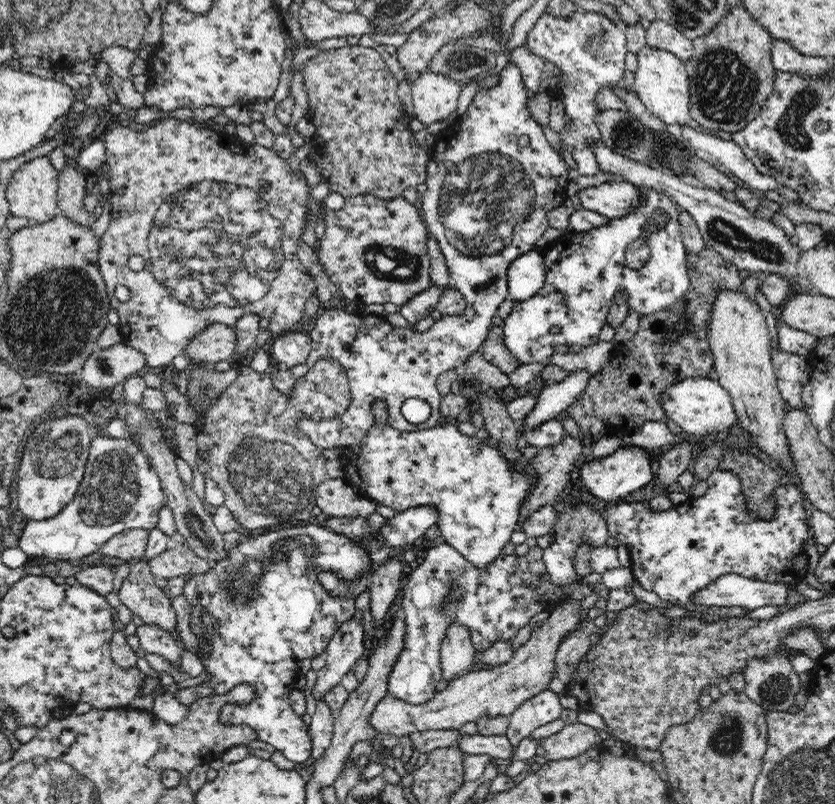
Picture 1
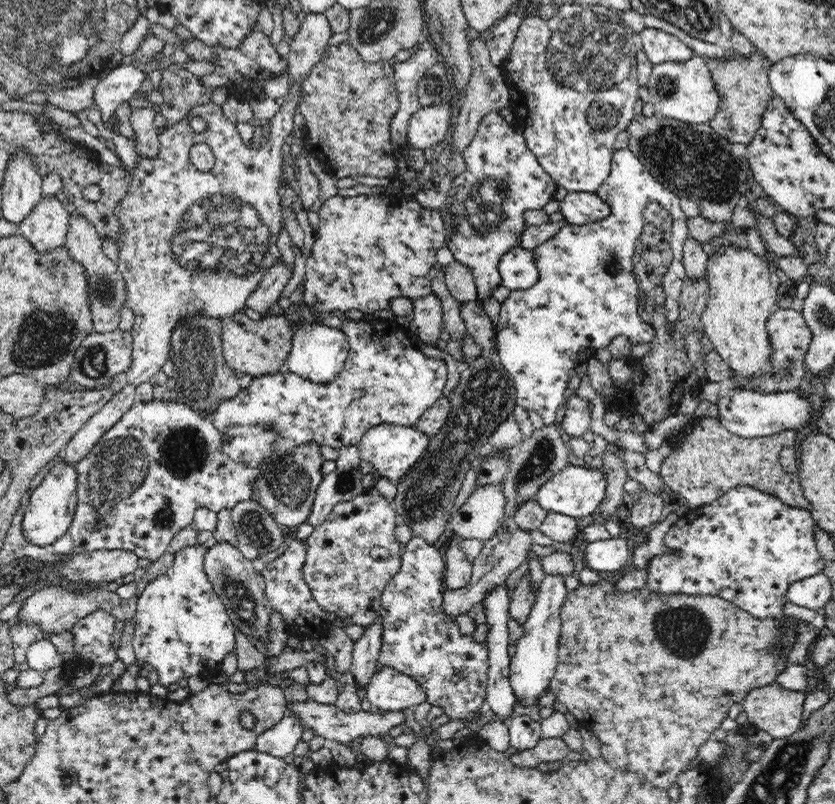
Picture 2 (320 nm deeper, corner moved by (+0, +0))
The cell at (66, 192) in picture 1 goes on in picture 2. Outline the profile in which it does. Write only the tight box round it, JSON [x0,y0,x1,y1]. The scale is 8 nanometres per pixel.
[65,212,127,334]

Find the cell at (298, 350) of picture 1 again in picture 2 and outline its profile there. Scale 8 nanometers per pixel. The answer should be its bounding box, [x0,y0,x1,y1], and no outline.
[286,320,350,384]

